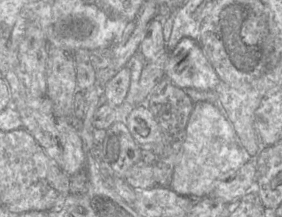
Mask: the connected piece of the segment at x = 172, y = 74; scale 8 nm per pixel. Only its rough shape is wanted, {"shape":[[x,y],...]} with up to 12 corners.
{"shape":[[183,37],[164,78],[182,89],[221,83],[199,42]]}

